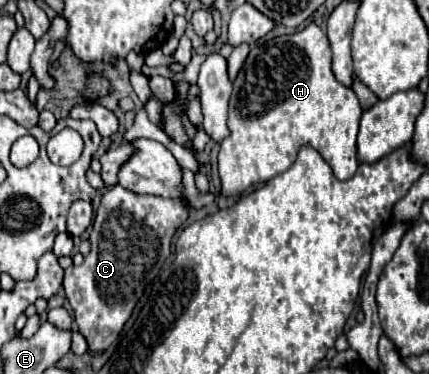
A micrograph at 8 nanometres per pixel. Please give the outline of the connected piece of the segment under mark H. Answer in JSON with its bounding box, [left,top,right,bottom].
[218,23,362,195]

